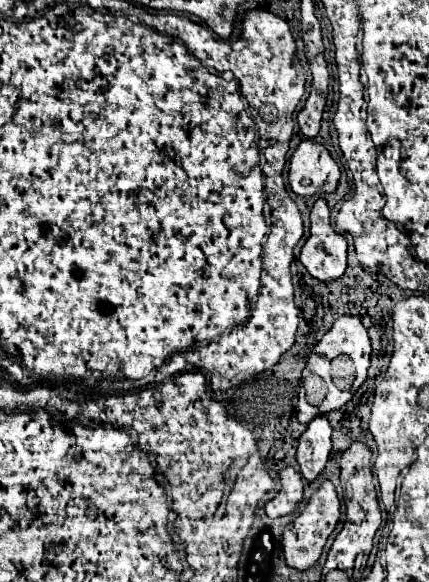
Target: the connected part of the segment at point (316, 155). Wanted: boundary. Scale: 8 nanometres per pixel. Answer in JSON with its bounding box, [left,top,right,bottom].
[289,139,341,197]

